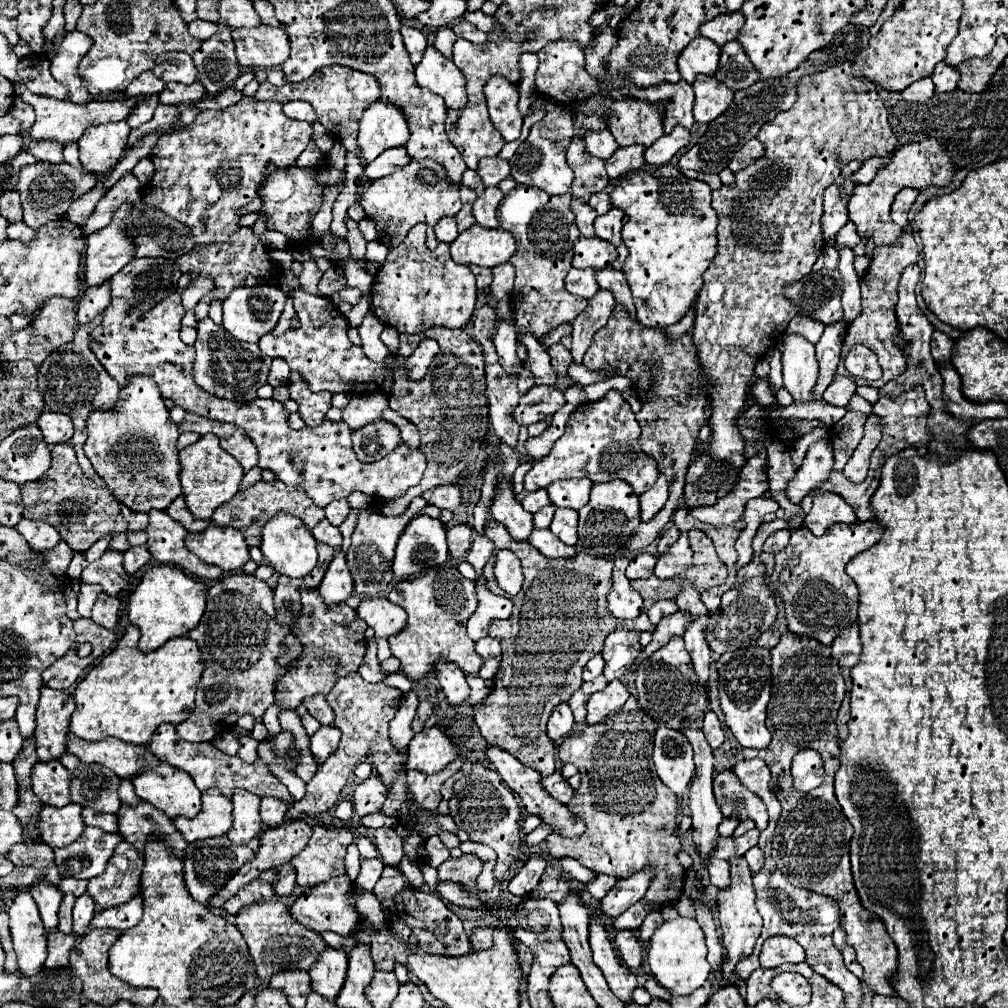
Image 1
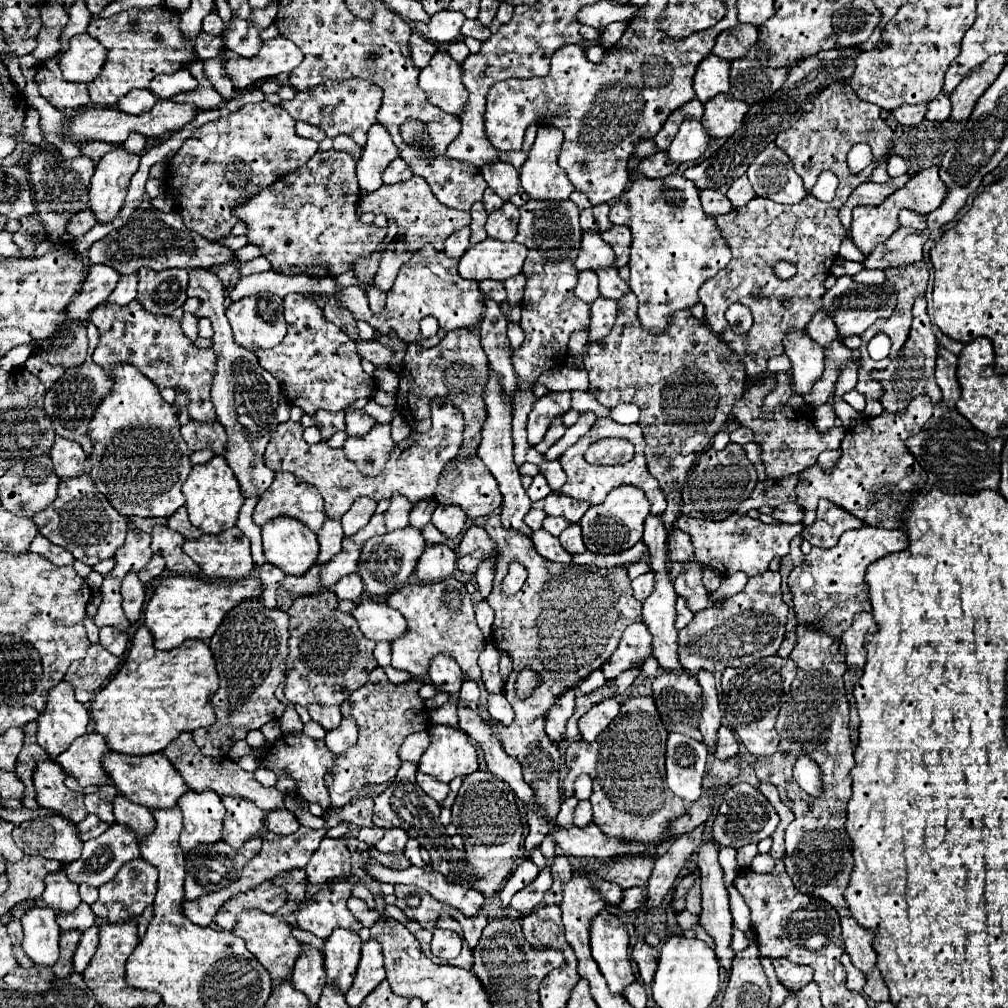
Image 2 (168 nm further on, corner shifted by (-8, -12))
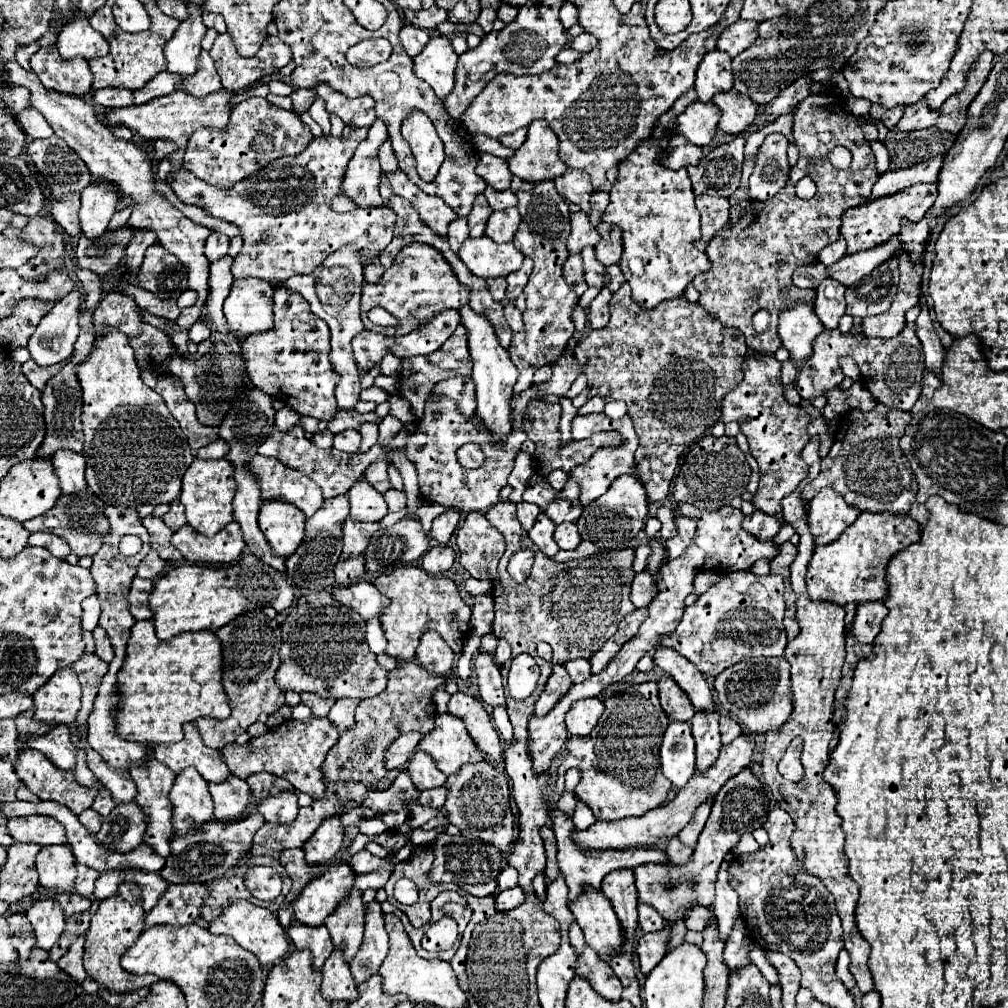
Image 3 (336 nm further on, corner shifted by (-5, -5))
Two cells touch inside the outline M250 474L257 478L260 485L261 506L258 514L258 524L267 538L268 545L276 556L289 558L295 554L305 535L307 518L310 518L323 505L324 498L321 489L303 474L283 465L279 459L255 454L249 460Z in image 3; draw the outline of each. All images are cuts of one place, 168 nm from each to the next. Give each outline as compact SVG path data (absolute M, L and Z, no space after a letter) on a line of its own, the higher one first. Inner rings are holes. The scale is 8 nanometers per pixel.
M255 454L248 467L260 485L262 502L277 500L291 503L307 518L323 505L323 494L315 481L302 471L283 465L279 459Z
M284 501L261 503L258 524L276 556L289 558L295 554L305 535L307 517L301 509Z

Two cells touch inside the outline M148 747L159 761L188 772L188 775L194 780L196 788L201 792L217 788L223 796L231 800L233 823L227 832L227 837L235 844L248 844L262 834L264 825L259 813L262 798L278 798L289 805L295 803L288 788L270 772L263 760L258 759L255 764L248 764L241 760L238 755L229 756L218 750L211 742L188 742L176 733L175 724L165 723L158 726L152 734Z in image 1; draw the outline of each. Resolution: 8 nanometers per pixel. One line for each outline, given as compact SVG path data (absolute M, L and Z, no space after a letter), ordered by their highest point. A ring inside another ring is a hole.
M165 723L158 726L154 734L152 734L148 747L159 761L188 772L188 775L194 780L196 788L201 792L210 790L210 788L217 788L223 796L229 799L234 789L243 789L247 790L247 792L252 792L252 794L259 796L261 799L264 797L273 797L278 798L278 800L283 800L289 805L295 803L288 788L270 772L270 769L266 767L263 760L258 759L255 764L248 764L244 762L244 760L241 760L238 755L229 756L221 750L218 750L211 742L188 742L176 733L175 724Z
M234 789L229 798L233 806L233 823L227 832L235 844L248 844L262 834L264 825L260 818L261 798L243 789Z

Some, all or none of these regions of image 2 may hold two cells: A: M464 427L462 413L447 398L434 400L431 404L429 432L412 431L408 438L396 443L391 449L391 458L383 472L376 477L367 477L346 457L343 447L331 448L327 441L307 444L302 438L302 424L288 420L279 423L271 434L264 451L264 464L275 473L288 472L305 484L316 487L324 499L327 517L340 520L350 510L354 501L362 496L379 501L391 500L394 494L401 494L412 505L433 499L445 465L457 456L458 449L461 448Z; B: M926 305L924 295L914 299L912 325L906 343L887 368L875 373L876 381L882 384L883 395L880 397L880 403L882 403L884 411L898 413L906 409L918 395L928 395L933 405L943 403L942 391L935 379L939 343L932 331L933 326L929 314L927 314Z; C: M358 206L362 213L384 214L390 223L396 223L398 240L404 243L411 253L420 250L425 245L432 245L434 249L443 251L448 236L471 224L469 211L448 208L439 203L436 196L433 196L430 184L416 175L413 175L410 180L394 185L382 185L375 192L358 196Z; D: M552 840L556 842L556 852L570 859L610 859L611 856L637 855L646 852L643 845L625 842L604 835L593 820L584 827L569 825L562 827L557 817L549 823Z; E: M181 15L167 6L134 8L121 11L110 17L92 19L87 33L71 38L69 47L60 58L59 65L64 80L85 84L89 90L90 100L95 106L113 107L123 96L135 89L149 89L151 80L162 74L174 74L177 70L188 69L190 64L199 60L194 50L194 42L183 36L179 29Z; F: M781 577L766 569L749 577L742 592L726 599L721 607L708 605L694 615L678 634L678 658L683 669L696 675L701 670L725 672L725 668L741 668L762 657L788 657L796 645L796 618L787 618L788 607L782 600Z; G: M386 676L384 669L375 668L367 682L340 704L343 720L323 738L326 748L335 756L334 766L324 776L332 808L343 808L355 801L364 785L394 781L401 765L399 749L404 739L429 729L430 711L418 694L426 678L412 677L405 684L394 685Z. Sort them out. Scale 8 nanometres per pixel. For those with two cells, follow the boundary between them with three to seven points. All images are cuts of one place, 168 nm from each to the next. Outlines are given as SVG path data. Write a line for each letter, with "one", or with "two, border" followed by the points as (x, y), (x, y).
A: one
B: one
C: one
D: one
E: two, border (87, 32), (106, 51), (106, 57), (99, 74), (87, 87)
F: two, border (787, 618), (783, 639), (776, 651), (777, 654)
G: two, border (344, 716), (349, 716), (355, 722), (357, 737), (344, 753), (335, 757)

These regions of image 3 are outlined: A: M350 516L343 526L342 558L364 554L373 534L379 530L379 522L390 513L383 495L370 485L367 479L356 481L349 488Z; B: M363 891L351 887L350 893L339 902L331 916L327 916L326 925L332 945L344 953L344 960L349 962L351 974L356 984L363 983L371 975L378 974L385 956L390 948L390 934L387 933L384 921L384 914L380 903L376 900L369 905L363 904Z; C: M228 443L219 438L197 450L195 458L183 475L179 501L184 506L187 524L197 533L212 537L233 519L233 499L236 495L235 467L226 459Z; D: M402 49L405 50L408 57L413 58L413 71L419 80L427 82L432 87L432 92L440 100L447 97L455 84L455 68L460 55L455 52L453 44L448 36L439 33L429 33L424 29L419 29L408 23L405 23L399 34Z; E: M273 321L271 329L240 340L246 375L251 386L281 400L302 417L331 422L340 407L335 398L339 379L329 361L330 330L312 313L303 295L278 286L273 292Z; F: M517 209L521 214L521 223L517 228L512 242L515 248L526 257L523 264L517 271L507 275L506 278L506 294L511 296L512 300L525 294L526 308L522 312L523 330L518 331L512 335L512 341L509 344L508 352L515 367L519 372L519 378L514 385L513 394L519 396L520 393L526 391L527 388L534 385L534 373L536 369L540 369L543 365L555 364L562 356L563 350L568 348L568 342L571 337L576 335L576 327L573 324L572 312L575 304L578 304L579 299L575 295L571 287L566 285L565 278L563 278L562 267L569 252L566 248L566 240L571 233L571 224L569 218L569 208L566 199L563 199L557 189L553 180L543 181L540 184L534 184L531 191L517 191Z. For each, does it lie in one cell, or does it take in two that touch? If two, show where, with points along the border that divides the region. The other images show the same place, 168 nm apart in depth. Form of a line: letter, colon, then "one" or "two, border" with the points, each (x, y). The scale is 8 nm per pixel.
A: two, border (349, 516), (356, 520), (378, 522)
B: two, border (366, 906), (363, 915), (362, 940), (355, 955), (349, 962)
C: two, border (195, 457), (210, 458), (225, 458)
D: two, border (431, 34), (424, 47), (414, 58)
E: one
F: two, border (526, 258), (528, 257), (533, 265), (521, 291), (522, 293)

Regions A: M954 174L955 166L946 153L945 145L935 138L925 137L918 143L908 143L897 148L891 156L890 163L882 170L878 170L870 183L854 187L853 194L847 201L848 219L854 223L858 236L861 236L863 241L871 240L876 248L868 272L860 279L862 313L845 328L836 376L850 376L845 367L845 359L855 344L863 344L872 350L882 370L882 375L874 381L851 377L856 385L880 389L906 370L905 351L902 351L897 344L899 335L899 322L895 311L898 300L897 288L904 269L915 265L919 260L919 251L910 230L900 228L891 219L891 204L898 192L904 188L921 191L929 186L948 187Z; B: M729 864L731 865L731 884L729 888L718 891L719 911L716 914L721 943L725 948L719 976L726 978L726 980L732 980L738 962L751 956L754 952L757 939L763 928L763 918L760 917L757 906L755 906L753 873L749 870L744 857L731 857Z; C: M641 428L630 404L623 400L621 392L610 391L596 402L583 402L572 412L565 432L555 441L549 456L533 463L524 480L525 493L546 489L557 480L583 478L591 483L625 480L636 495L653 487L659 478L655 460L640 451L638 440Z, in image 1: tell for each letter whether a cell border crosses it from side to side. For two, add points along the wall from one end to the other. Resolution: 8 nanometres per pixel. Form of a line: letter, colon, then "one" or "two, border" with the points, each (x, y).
A: two, border (904, 230), (893, 243), (876, 246)
B: one
C: one

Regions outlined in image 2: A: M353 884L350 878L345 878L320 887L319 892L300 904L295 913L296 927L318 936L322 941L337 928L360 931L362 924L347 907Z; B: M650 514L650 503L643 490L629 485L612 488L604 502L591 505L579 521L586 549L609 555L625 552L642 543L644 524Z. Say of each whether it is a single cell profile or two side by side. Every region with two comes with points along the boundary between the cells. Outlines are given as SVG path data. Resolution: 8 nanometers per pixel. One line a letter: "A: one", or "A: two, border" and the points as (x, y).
A: one
B: one

